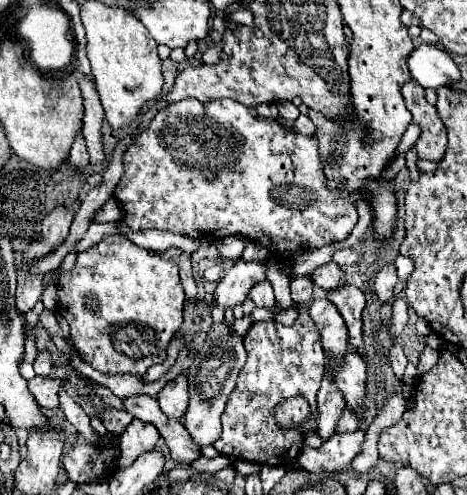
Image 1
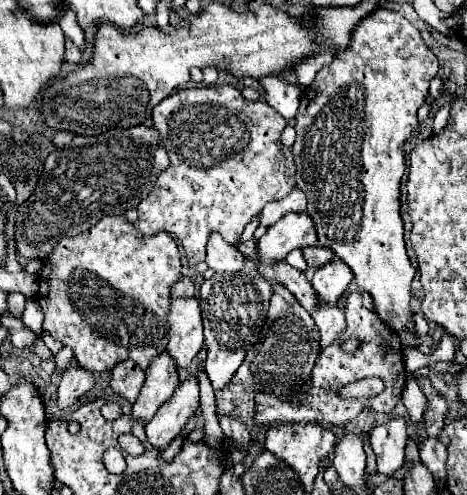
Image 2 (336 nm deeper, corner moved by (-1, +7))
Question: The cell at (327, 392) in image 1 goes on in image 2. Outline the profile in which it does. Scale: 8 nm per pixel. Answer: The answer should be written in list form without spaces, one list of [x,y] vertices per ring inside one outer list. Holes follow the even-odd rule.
[[[320,300],[320,312],[316,312],[314,322],[316,322],[318,330],[320,330],[320,348],[330,346],[346,330],[344,312],[338,306],[324,304],[322,300]]]

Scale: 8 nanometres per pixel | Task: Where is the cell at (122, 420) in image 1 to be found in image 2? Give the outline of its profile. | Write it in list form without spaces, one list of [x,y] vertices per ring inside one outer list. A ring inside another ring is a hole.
[[[124,360],[112,370],[110,388],[114,390],[114,394],[124,396],[130,404],[134,404],[142,384],[144,384],[144,378],[146,378],[144,372],[140,372],[140,368],[136,368],[136,364],[132,364],[132,360]]]

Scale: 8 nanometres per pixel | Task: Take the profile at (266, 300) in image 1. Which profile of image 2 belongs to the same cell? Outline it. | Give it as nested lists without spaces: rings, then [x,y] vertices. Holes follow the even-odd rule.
[[[212,234],[210,242],[208,242],[206,264],[214,272],[234,274],[234,272],[244,270],[244,256],[236,246],[228,244],[220,234]]]

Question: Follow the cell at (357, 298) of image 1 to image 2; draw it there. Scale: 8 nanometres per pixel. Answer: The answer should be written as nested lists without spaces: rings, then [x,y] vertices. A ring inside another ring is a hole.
[[[320,246],[302,248],[302,254],[304,254],[306,262],[310,266],[316,266],[316,268],[320,268],[320,266],[324,266],[324,264],[328,264],[328,262],[334,260],[334,254],[330,252],[330,248],[320,248]]]

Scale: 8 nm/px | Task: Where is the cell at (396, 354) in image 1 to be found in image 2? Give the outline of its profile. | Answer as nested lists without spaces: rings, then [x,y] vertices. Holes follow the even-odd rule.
[[[394,416],[390,422],[380,424],[372,430],[370,442],[376,454],[378,472],[384,476],[392,476],[406,460],[406,420],[404,416]]]

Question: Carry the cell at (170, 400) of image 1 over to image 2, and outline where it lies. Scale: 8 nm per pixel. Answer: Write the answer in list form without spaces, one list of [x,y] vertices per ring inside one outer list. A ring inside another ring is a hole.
[[[174,298],[170,308],[170,338],[168,354],[178,368],[188,368],[204,346],[200,306],[196,298]]]

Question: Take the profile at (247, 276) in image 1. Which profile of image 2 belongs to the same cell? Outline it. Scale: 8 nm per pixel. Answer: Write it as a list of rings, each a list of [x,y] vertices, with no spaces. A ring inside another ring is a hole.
[[[286,214],[256,242],[256,262],[276,264],[288,256],[294,248],[306,248],[316,244],[316,230],[312,218],[306,214]]]

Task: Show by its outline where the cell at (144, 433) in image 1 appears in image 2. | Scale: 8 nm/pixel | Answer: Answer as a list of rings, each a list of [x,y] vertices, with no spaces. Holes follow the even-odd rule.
[[[168,352],[164,356],[158,356],[146,372],[146,382],[140,390],[138,400],[132,406],[132,418],[134,420],[152,420],[152,416],[158,412],[158,408],[170,400],[174,390],[178,388],[178,370],[176,364],[172,364],[172,358]]]

